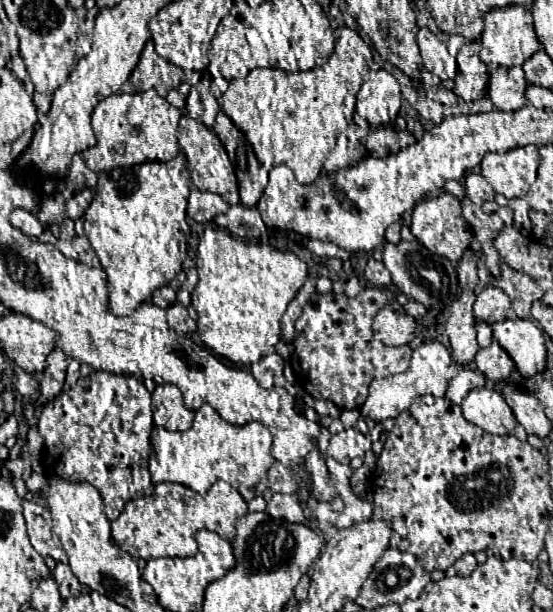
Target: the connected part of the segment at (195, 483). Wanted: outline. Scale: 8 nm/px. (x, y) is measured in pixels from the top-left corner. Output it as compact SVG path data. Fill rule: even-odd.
M203 405L203 409L195 411L195 421L189 431L181 433L153 427L151 447L149 471L153 483L181 483L205 495L217 479L223 479L235 487L245 501L267 489L267 471L275 461L271 455L271 433L263 423L251 421L245 425L231 425L223 421L211 405Z

